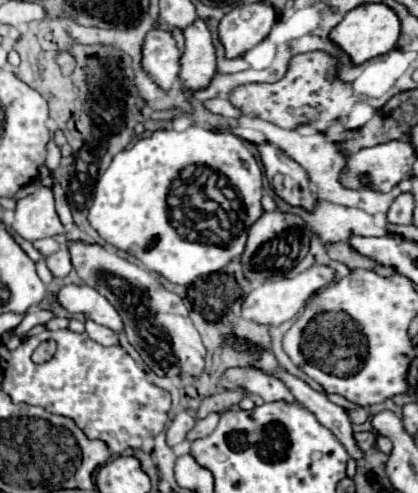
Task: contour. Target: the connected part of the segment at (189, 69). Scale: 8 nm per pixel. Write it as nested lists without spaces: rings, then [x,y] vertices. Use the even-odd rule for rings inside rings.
[[[196,19],[184,29],[186,45],[180,57],[180,83],[186,91],[196,93],[206,89],[216,75],[216,55],[212,35],[202,19]]]

